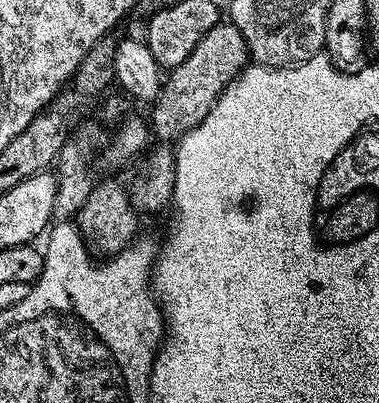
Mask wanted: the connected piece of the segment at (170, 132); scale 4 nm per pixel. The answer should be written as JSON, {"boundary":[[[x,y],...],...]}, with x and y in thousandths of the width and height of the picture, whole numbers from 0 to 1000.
{"boundary":[[[578,55],[472,154],[472,164],[443,171],[433,191],[425,223],[401,251],[404,298],[398,295],[398,328],[406,340],[425,347],[464,352],[488,330],[504,325],[536,298],[557,273],[562,256],[583,241],[583,226],[612,199],[625,196],[639,174],[660,156],[657,127],[641,104],[641,89],[609,55]]]}

